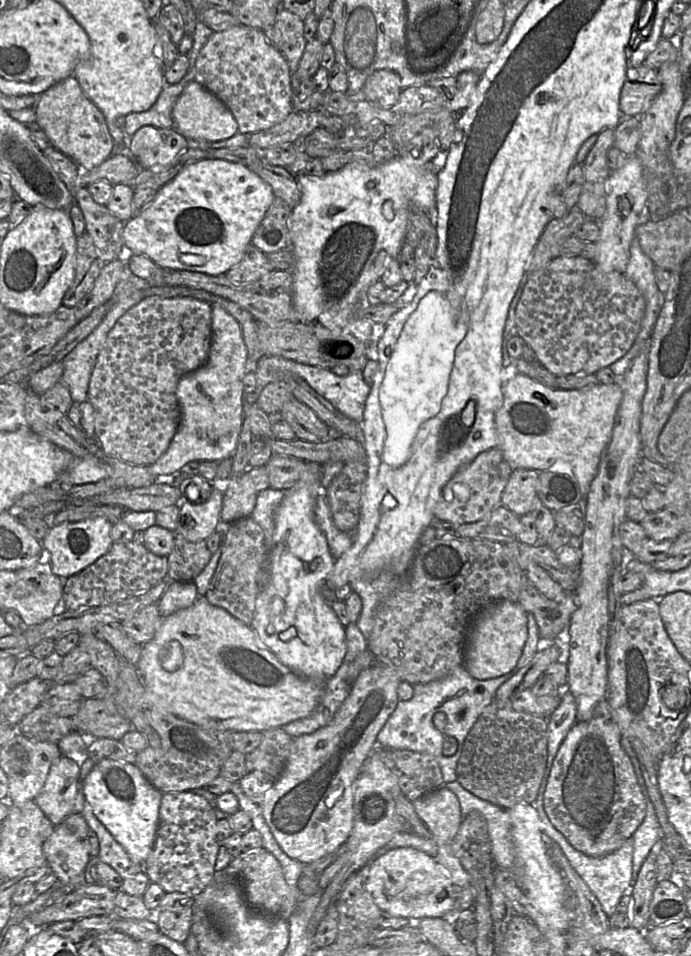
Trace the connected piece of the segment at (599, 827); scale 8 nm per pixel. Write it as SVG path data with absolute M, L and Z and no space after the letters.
M607 698L600 700L588 721L576 721L561 743L544 792L544 810L555 829L578 851L603 856L620 848L642 823L646 804L633 765L621 745L621 733Z

